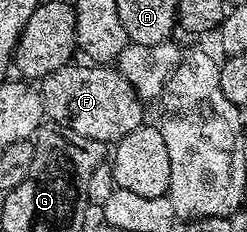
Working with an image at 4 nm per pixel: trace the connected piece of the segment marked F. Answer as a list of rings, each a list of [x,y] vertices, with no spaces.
[[[66,63],[39,81],[38,91],[44,114],[51,123],[101,142],[115,142],[126,138],[126,134],[138,130],[145,123],[145,101],[140,99],[134,86],[126,82],[119,70],[112,66],[76,63]]]

